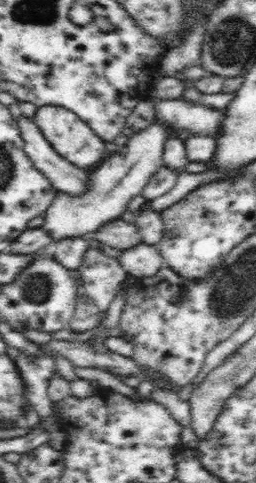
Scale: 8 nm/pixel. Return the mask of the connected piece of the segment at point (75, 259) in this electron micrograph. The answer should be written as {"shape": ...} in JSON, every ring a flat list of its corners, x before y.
{"shape":[[78,236,53,241,50,245,42,247,40,253,56,258,64,267,74,272,80,267,88,247,90,247,90,243,87,237]]}

